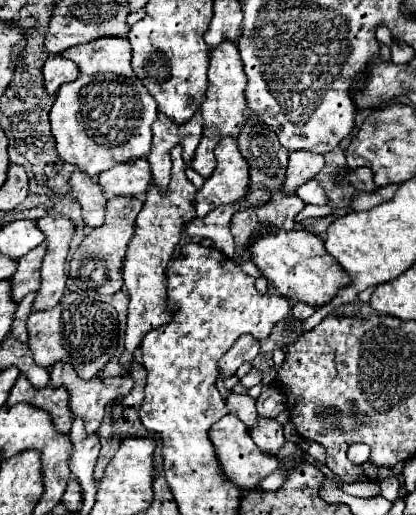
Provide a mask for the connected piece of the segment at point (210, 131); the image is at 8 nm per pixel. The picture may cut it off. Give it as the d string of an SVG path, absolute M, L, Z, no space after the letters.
M221 42L215 50L211 50L211 60L209 60L209 88L207 88L207 98L203 102L203 138L201 144L197 146L195 158L191 162L191 168L201 174L203 178L209 178L215 170L215 146L223 136L237 138L239 130L243 128L245 122L245 86L247 78L243 74L243 64L239 50L233 46L233 42Z

